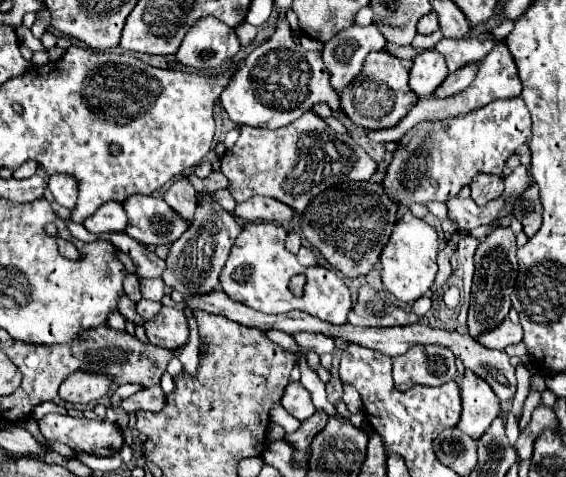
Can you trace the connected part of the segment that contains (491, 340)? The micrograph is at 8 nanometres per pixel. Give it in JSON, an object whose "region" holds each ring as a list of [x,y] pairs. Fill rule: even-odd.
{"region":[[[506,318],[496,330],[492,332],[486,332],[480,336],[480,344],[486,346],[486,348],[498,348],[498,350],[504,350],[506,346],[512,346],[512,344],[518,344],[522,342],[522,326],[520,324],[512,324],[510,318]]]}

